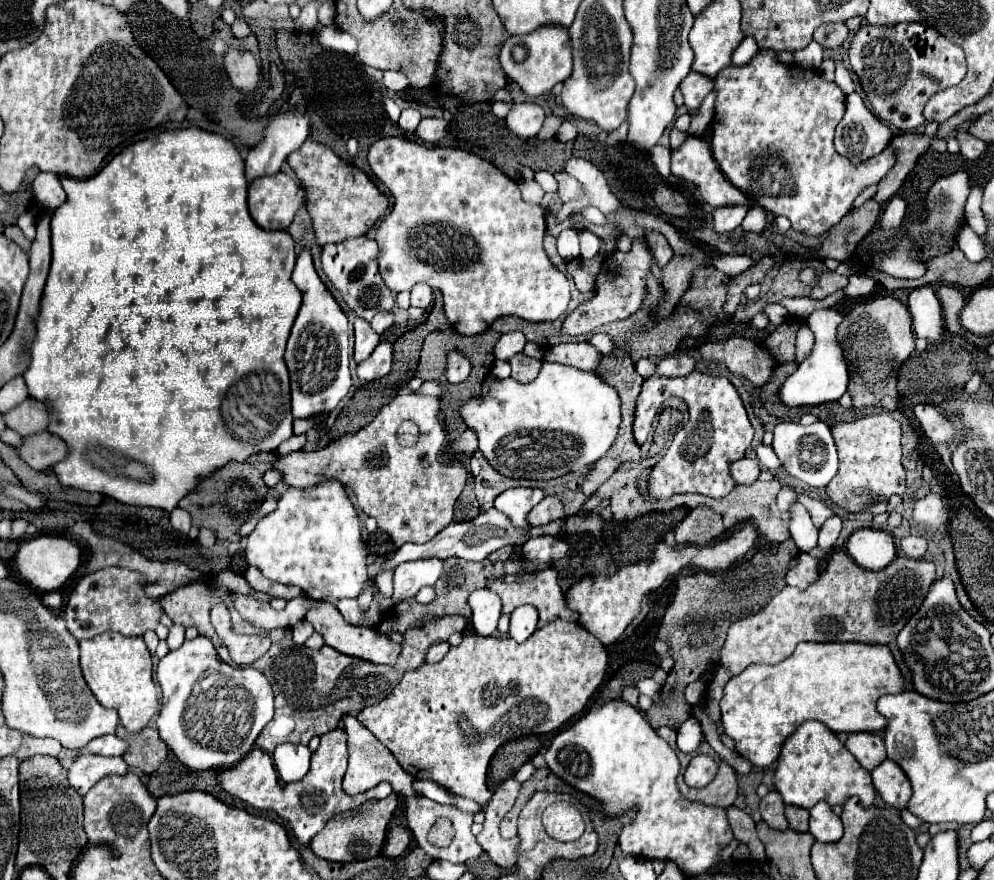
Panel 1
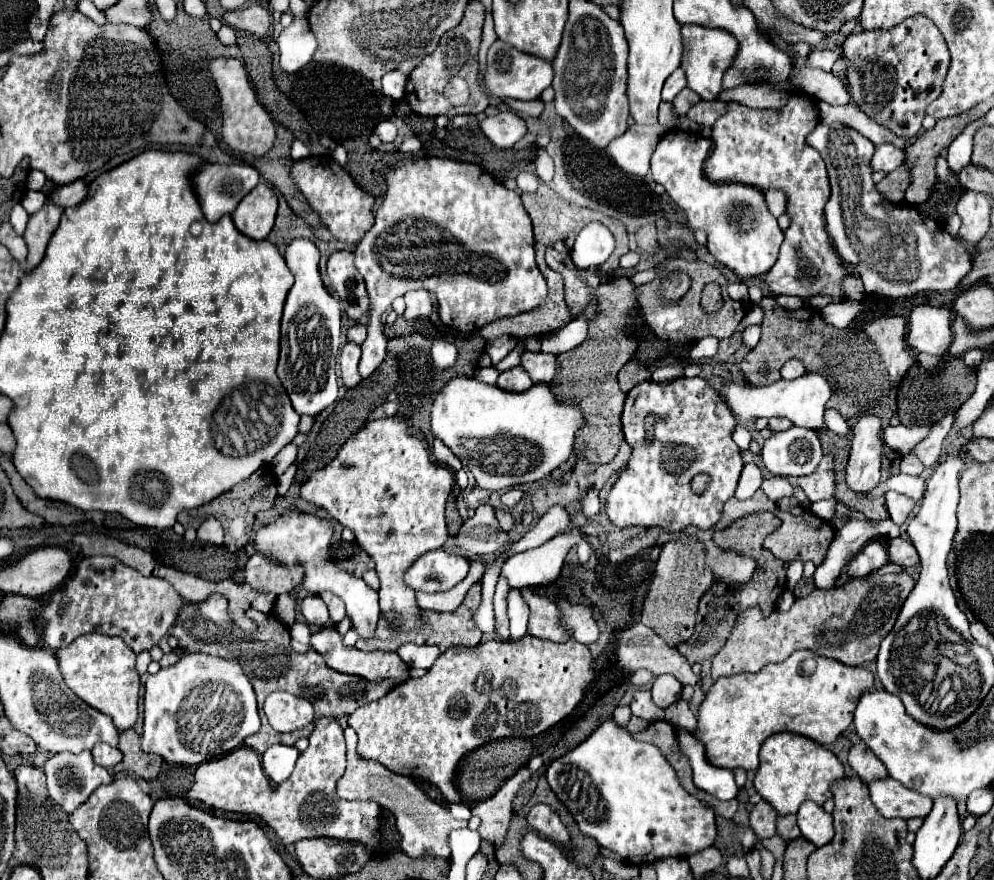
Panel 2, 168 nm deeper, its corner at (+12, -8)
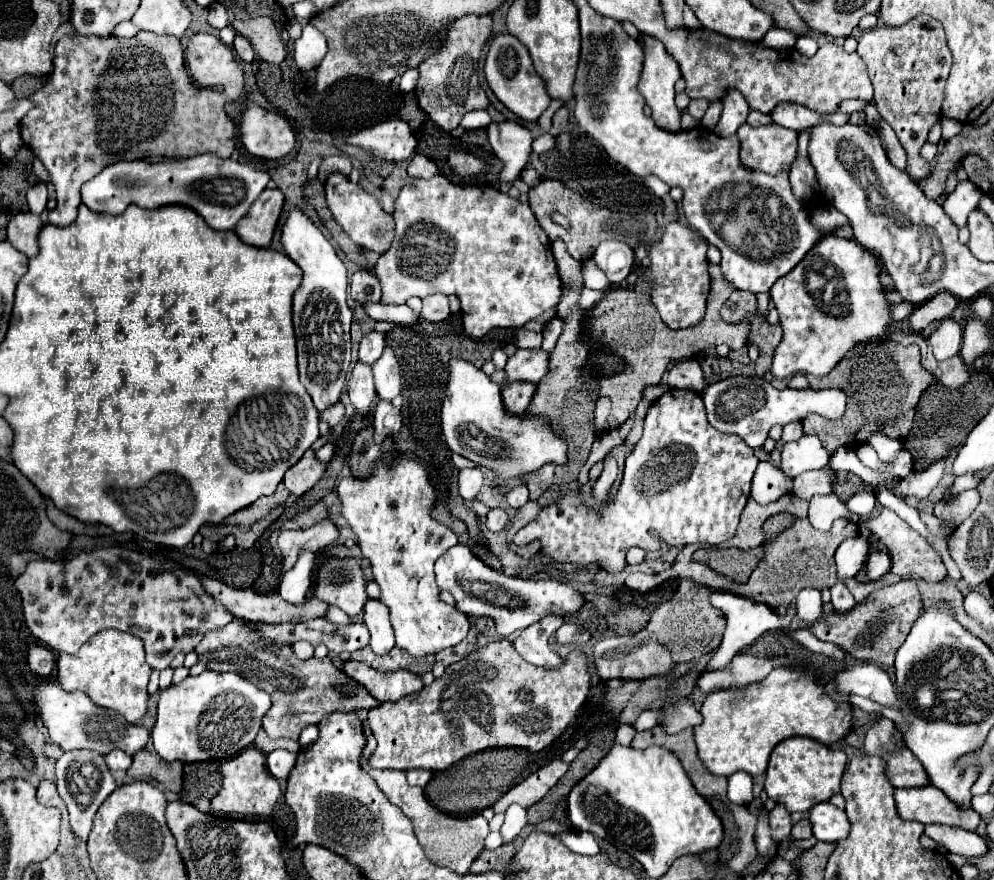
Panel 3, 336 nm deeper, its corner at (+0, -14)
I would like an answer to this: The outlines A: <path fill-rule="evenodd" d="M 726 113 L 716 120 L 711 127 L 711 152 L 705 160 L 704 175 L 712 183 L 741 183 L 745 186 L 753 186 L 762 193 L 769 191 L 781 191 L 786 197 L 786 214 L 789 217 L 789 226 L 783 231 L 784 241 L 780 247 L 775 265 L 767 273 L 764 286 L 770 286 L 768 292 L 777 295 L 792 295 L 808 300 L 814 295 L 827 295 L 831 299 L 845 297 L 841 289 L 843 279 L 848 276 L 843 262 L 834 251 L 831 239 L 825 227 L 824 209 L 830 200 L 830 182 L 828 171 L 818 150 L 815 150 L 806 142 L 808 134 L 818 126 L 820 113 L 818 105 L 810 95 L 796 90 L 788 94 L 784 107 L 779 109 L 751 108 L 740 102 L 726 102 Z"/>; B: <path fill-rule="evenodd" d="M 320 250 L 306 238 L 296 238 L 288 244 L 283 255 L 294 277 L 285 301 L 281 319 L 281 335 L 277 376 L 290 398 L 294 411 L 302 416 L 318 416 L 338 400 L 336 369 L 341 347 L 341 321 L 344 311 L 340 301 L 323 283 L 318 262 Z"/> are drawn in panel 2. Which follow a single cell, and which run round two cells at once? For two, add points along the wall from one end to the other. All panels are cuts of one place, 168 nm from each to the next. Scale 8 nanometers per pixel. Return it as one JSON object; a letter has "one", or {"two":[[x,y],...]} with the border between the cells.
{"A":"one","B":"one"}

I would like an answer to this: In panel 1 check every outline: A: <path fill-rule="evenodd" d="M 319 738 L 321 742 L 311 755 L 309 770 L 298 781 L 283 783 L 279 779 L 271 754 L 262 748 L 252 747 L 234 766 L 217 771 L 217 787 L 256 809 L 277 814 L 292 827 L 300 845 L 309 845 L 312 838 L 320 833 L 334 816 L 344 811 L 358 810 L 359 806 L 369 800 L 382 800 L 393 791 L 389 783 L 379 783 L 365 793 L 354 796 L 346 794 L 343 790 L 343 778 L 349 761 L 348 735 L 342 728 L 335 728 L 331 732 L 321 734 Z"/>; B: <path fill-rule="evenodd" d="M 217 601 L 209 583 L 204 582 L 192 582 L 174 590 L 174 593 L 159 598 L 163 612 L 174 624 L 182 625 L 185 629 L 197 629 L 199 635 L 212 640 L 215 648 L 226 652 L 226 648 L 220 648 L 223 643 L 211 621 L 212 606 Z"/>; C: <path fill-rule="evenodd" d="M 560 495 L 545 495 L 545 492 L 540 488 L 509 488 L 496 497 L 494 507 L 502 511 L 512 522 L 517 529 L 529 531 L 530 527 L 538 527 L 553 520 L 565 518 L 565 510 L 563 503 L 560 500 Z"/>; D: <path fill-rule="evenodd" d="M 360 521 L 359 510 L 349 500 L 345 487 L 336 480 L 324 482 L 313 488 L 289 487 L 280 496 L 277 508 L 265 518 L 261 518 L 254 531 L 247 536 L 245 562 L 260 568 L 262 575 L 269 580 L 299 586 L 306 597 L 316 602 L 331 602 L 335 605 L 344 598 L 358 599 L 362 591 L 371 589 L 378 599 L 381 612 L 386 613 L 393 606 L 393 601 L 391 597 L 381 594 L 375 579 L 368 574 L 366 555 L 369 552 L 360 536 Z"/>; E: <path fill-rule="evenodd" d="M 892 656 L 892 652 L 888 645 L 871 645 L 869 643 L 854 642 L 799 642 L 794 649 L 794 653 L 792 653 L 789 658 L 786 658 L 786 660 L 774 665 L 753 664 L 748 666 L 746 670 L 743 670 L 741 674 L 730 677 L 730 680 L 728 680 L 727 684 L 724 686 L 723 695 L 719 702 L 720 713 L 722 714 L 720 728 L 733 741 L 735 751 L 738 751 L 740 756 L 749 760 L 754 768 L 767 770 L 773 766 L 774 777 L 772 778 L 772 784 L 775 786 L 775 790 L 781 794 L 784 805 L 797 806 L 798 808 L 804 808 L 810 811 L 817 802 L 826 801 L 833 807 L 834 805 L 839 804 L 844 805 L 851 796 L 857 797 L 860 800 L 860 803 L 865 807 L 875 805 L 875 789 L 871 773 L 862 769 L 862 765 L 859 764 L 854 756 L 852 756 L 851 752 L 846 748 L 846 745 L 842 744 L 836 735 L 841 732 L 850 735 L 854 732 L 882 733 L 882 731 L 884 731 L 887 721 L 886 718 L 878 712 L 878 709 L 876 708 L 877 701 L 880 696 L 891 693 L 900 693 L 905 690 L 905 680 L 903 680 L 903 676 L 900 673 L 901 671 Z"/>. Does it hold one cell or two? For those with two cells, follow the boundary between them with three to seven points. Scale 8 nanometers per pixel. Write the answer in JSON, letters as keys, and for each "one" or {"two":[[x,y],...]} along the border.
{"A":"one","B":"one","C":{"two":[[545,495],[526,514],[525,520],[531,526]]},"D":"one","E":{"two":[[836,734],[821,721],[807,719],[781,744],[773,766]]}}

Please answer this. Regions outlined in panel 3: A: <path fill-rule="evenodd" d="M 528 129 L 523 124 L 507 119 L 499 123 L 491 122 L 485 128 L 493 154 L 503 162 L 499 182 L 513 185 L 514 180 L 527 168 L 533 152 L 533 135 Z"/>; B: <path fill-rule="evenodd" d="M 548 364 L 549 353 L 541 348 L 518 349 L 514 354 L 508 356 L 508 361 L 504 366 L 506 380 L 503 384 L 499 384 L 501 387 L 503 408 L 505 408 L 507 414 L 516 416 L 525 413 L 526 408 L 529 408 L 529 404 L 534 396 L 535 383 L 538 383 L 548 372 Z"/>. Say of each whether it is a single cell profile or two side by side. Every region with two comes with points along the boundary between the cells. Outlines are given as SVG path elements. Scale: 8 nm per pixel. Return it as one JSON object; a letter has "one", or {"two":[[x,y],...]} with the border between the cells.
{"A":"one","B":{"two":[[534,384],[530,381],[516,381],[507,384],[501,389]]}}

